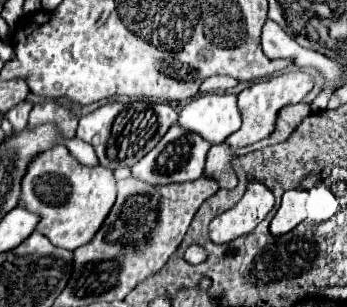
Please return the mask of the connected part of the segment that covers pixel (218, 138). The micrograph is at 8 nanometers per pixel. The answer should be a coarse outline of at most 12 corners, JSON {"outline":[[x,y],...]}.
{"outline":[[232,92],[202,94],[178,124],[212,144],[242,126]]}

